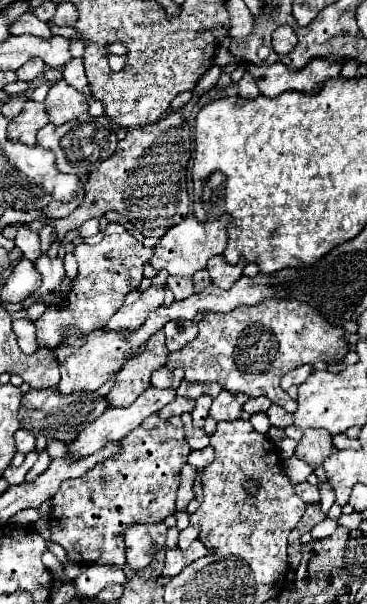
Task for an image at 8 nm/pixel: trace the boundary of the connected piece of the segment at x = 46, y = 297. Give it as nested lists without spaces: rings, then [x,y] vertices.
[[[45,252],[37,258],[35,262],[39,274],[43,276],[41,288],[33,292],[25,302],[45,302],[45,304],[59,304],[65,300],[67,290],[71,284],[65,284],[65,270],[63,270],[63,260],[59,256],[51,258]]]

